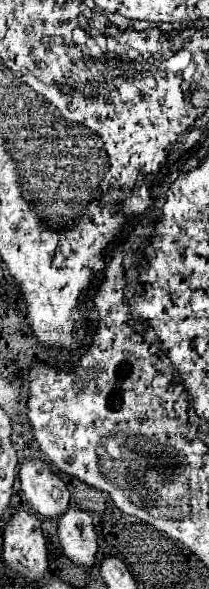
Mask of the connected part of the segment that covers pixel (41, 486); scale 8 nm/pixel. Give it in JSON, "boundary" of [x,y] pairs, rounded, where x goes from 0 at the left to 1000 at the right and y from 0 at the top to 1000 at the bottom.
{"boundary":[[[115,781],[86,812],[115,849],[172,873],[249,886],[306,876],[335,859],[335,832],[211,781]]]}

